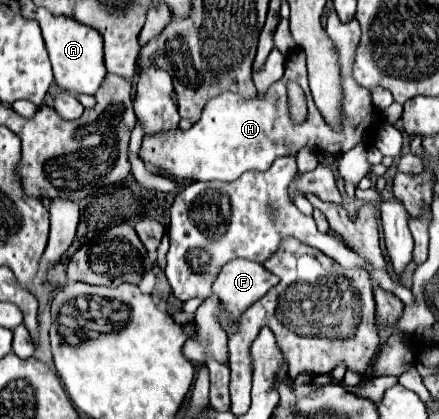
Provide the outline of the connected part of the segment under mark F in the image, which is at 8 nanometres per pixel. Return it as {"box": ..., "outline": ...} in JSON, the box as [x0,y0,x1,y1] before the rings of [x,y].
{"box":[212,258,278,320],"outline":[[[238,258],[222,268],[212,292],[224,304],[226,314],[232,320],[238,320],[238,316],[274,284],[278,284],[278,278],[262,264]]]}

